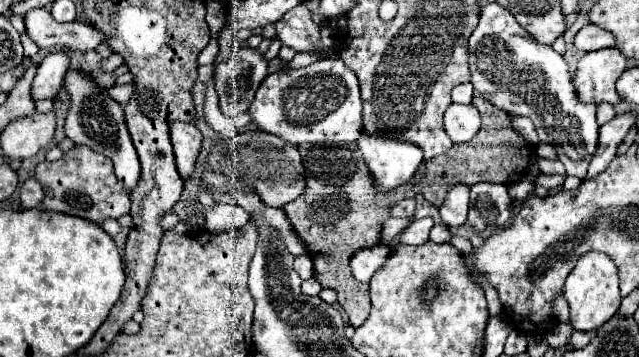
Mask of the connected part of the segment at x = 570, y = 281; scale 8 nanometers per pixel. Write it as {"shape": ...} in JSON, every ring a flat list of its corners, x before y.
{"shape":[[587,252,587,254,583,254,579,258,577,266,571,270,571,274,565,280,563,296,569,302,571,326,575,330,587,332,587,330,599,328,601,324,605,324,619,310,619,304,621,304,617,266,603,252]]}

